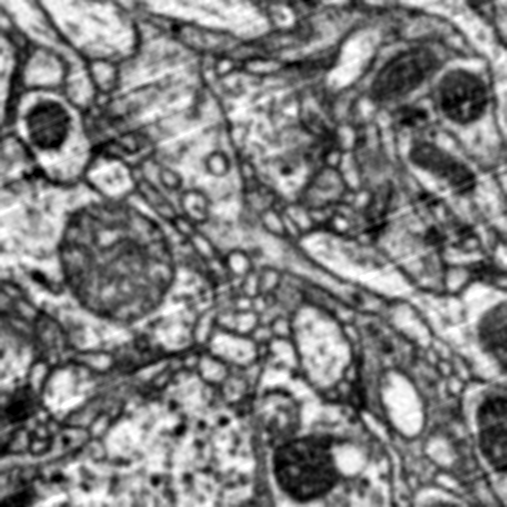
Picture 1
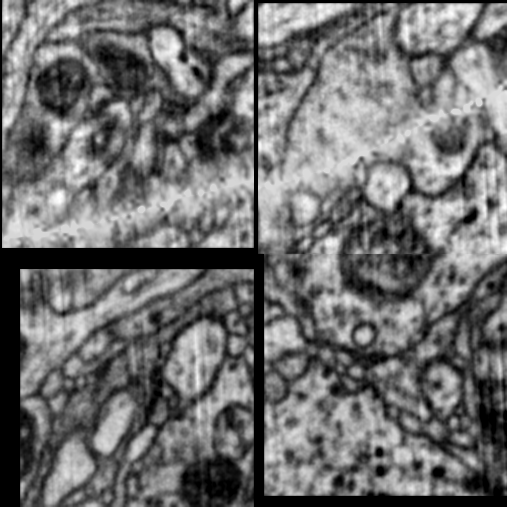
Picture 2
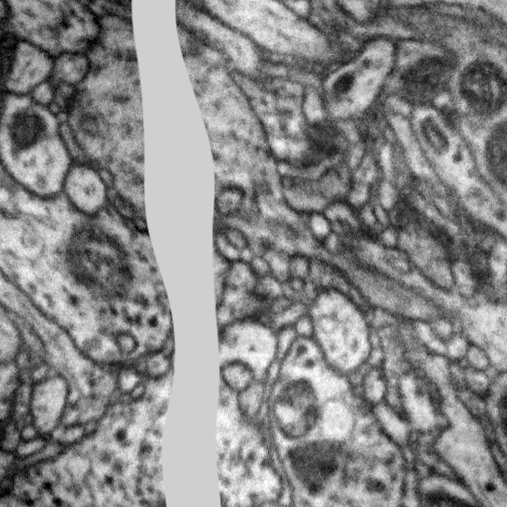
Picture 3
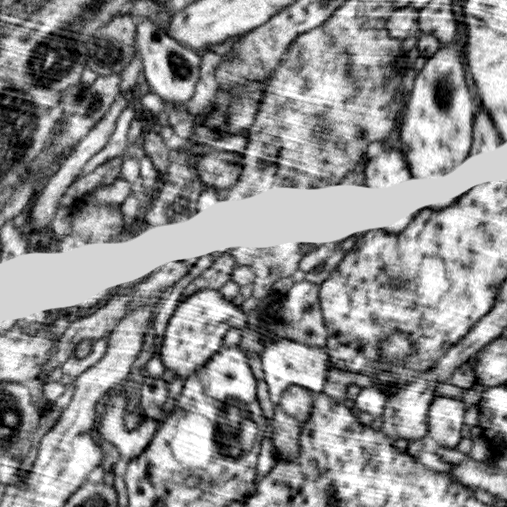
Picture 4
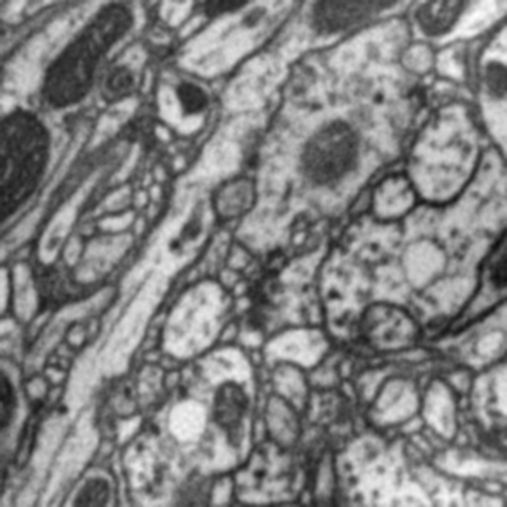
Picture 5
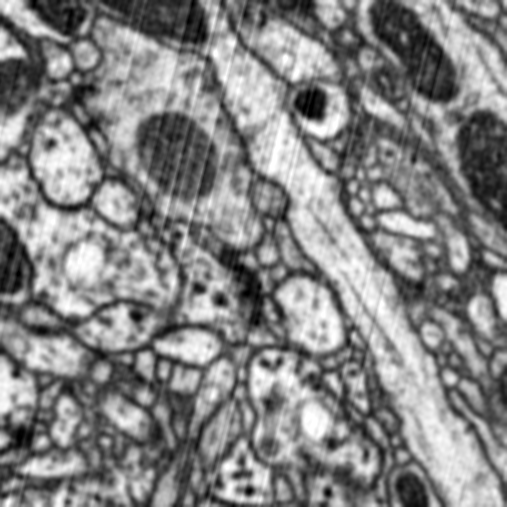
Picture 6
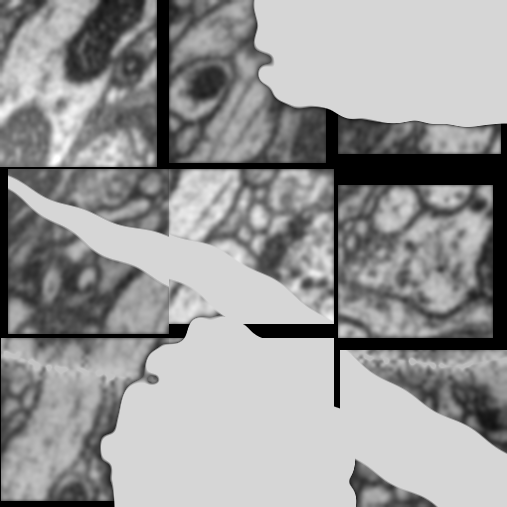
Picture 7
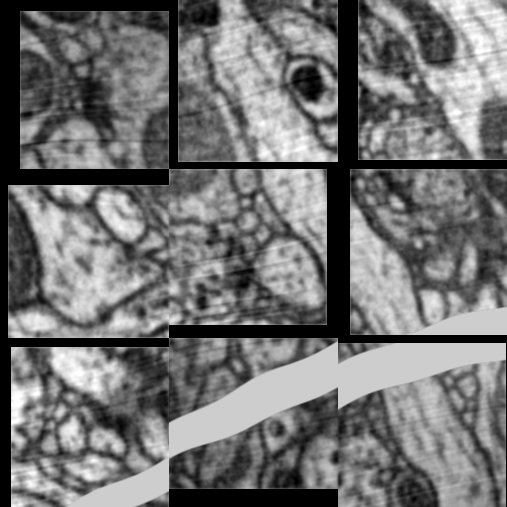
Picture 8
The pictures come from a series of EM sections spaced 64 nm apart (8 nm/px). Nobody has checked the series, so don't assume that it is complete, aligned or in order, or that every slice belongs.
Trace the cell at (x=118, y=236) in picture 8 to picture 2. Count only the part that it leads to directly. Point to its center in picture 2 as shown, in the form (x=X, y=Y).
(x=389, y=184)

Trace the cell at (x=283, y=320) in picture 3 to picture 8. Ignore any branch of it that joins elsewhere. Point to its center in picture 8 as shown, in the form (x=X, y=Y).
(x=284, y=265)

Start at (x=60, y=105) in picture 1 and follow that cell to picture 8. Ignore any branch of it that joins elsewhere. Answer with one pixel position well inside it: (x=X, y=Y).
(x=75, y=155)

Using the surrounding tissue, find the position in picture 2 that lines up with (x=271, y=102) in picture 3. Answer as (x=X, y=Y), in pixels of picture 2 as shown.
(x=273, y=102)

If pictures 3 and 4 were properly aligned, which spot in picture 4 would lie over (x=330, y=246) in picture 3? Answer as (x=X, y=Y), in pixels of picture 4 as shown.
(x=208, y=260)

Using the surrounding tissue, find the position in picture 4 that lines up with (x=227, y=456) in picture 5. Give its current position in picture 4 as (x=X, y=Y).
(x=235, y=481)

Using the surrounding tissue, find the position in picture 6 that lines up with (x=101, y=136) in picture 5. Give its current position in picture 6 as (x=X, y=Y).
(x=405, y=136)

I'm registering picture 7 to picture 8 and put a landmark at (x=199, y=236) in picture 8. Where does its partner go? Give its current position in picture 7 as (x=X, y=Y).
(x=311, y=225)

